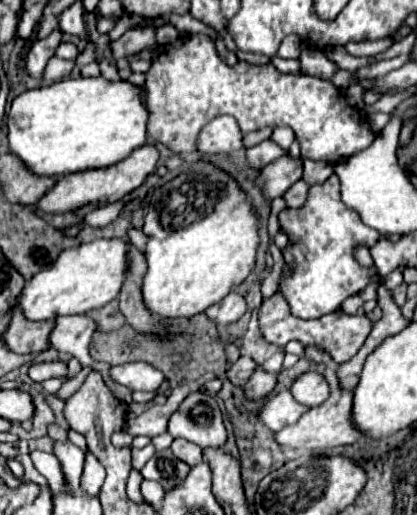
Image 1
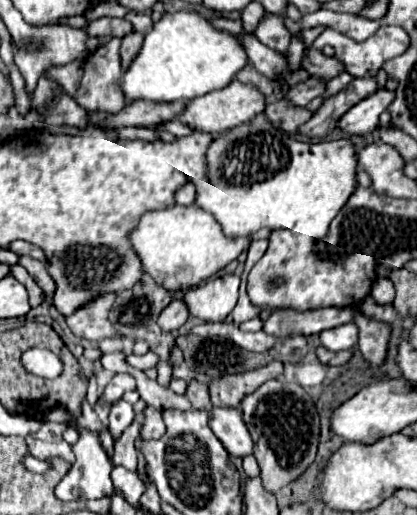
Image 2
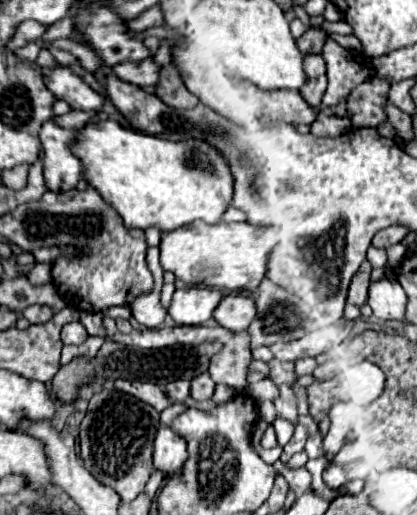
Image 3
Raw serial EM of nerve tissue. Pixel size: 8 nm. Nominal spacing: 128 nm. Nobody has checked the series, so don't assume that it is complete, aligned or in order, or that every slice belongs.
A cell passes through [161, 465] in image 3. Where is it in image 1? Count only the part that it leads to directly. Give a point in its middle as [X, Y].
[198, 420]

